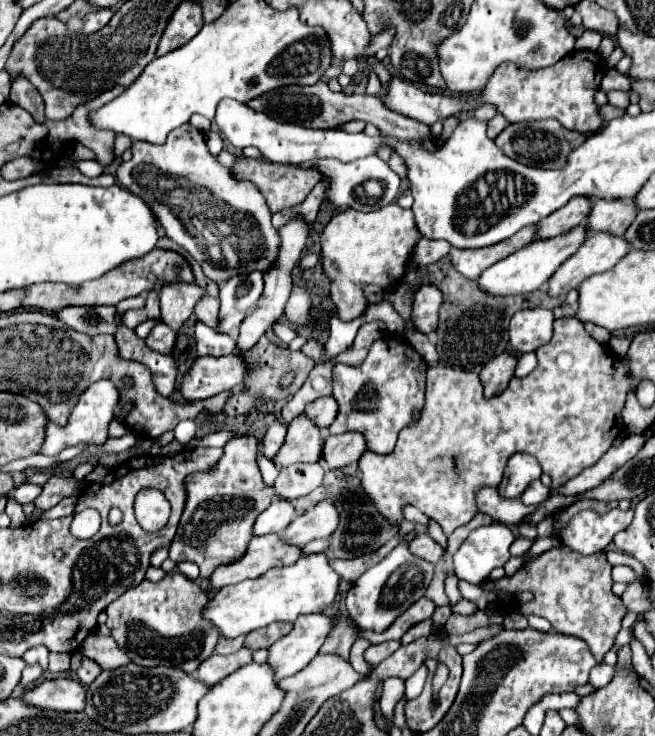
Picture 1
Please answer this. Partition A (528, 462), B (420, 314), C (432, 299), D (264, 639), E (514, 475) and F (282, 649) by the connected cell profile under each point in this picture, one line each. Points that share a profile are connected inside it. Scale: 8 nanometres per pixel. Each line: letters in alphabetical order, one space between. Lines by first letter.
A E
B C
D
F

